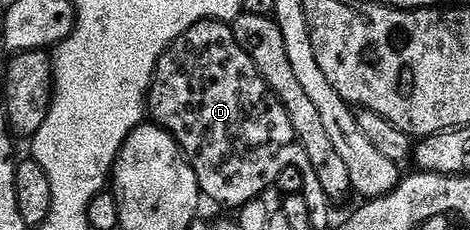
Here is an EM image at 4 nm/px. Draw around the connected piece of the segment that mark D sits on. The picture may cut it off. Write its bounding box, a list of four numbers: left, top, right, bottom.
[146,21,302,211]

